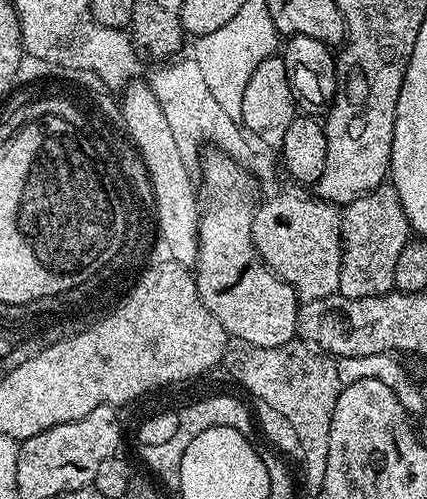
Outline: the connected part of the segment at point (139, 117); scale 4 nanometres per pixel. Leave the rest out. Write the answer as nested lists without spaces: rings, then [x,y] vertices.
[[[133,80],[124,87],[123,94],[125,99],[121,102],[121,118],[125,121],[124,133],[127,135],[129,142],[136,147],[140,154],[142,164],[149,174],[151,188],[154,192],[154,200],[156,202],[156,218],[157,230],[159,231],[160,241],[165,241],[165,246],[169,249],[168,257],[177,261],[185,267],[192,267],[197,260],[199,252],[199,224],[201,223],[202,207],[199,205],[199,190],[193,187],[193,178],[195,182],[195,174],[189,171],[187,157],[184,152],[175,144],[175,139],[171,136],[170,125],[167,124],[167,117],[159,108],[156,102],[155,93],[149,84],[137,82]]]

